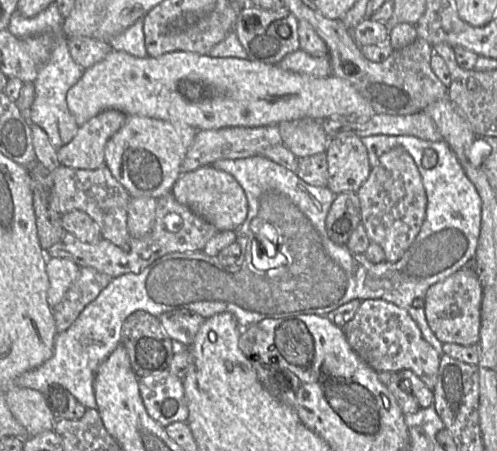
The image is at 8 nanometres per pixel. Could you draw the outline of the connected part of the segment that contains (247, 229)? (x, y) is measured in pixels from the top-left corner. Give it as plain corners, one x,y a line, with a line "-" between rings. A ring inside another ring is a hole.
373,135
360,138
362,143
367,149
369,164
371,168
376,167
379,164
380,158
391,149
395,147
403,147
409,155
414,160
417,169
420,173
422,183
426,192
427,197
427,206
426,206
426,214
421,229
415,238
414,242
411,246
406,250
403,256
396,262
387,262
383,261
380,263
371,263
365,256
365,254
355,254
351,252
346,245
338,245
331,241
329,238
327,231
326,231
326,216
328,211
331,207
335,199
335,194
328,188
328,187
316,187
309,185
301,178
298,177
296,172
293,172
284,166
275,163
271,159
263,156
263,155
256,155
252,157
246,158
239,158
239,159
220,159
215,161
212,166
216,169
225,171
231,174
241,185
243,188
247,202
248,202
248,213
245,221
235,230
236,232
236,242
240,245
241,248
241,255
237,262
231,266
223,265
216,256
208,256
203,251
195,251
195,252
176,252
167,254
156,261
154,261
151,265
146,267
141,272
134,274
129,273
125,275
121,275
119,277
114,278
98,295
98,297
88,304
84,310
80,313
78,318
73,322
73,324
64,332
57,334
55,341
54,341
54,352
51,358
45,361
40,366
26,371
20,374
16,380
16,385
20,387
35,389
40,391
41,393
51,384
59,384
67,389
78,402
80,402
83,406
88,409
97,409
97,403
95,400
94,390
93,390
93,381
96,374
96,371
100,364
104,362
108,356
115,350
115,348
121,342
121,333
122,333
122,326
124,321
128,316
136,311
144,311
151,314
154,317
159,317
161,314
168,312
168,311
190,311
196,313
202,317
209,318
213,315
229,312
234,315
237,320
238,325
243,328
247,328
255,323
258,323
264,319
279,319
279,318
291,318
294,316
300,315
319,315
319,316
327,316
331,311
337,309
341,305
354,300
358,299
360,301
365,299
381,299
390,303
395,304
396,306
406,310
411,318
415,321
417,326
419,327
423,338
439,353
442,354
442,347
443,344
436,338
432,330
430,329
424,308
416,308
412,306
412,303
415,299
420,298
424,299
427,290
435,283
443,281
459,269
468,266
469,264
472,265
472,260
474,258
478,238
480,234
481,228
481,198
473,185
473,183
468,179
464,170
462,169
461,165
459,164
456,156
449,148
449,146
444,141
439,142
431,142
427,140
422,140
414,136
391,136
391,135
-
426,149
431,149
437,153
437,164
431,168
427,169
424,168
422,165
422,157
424,151

